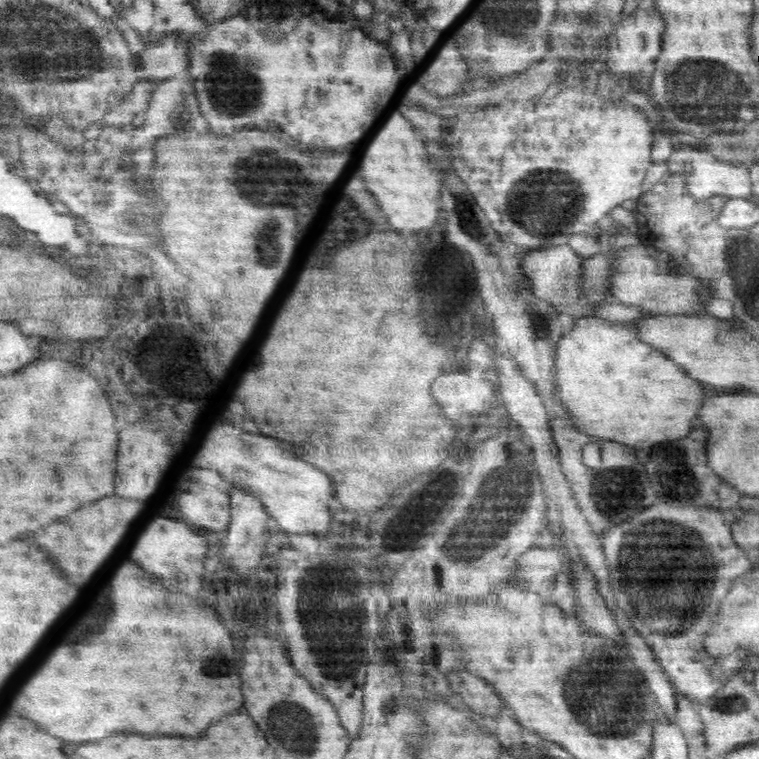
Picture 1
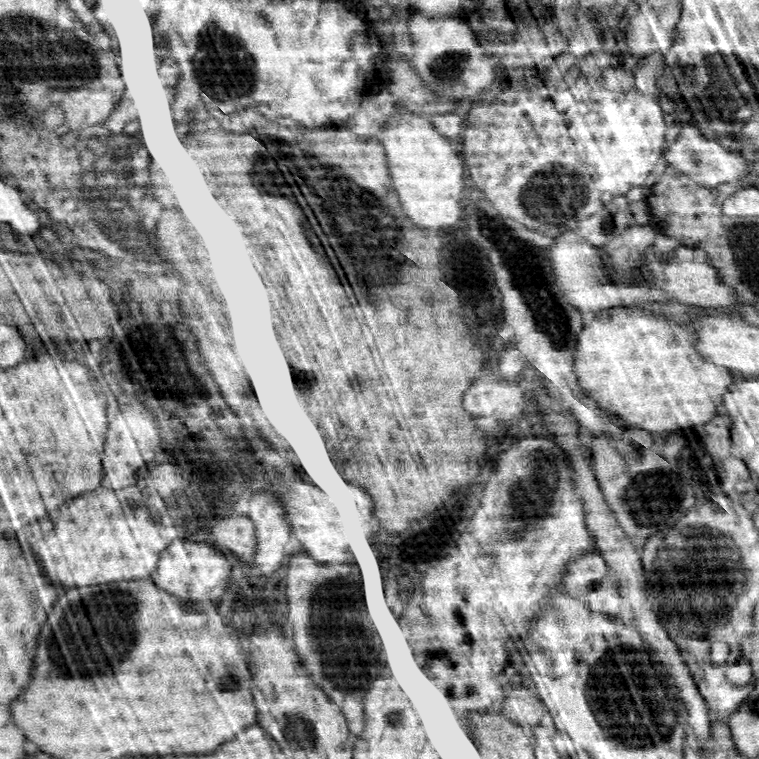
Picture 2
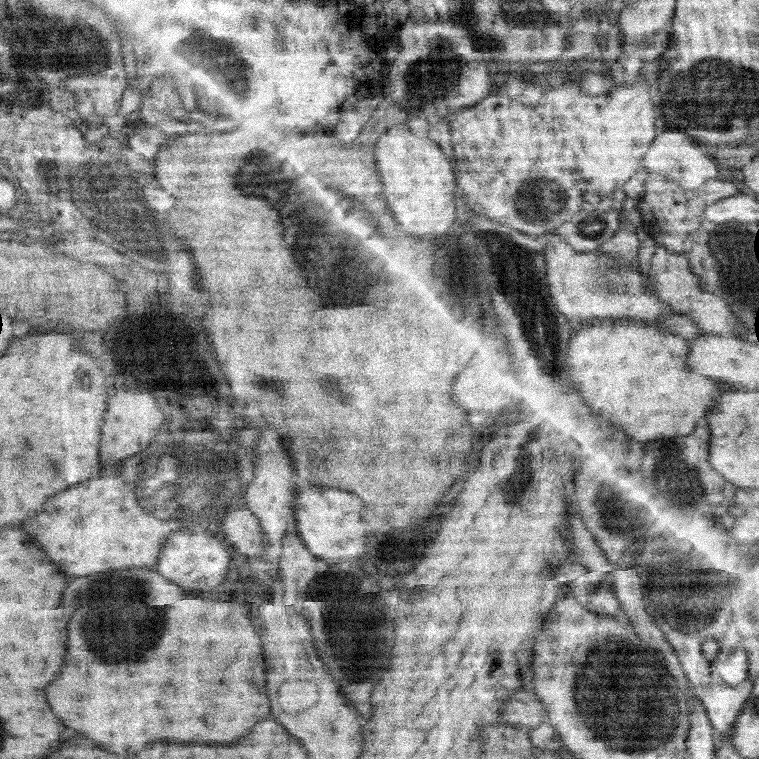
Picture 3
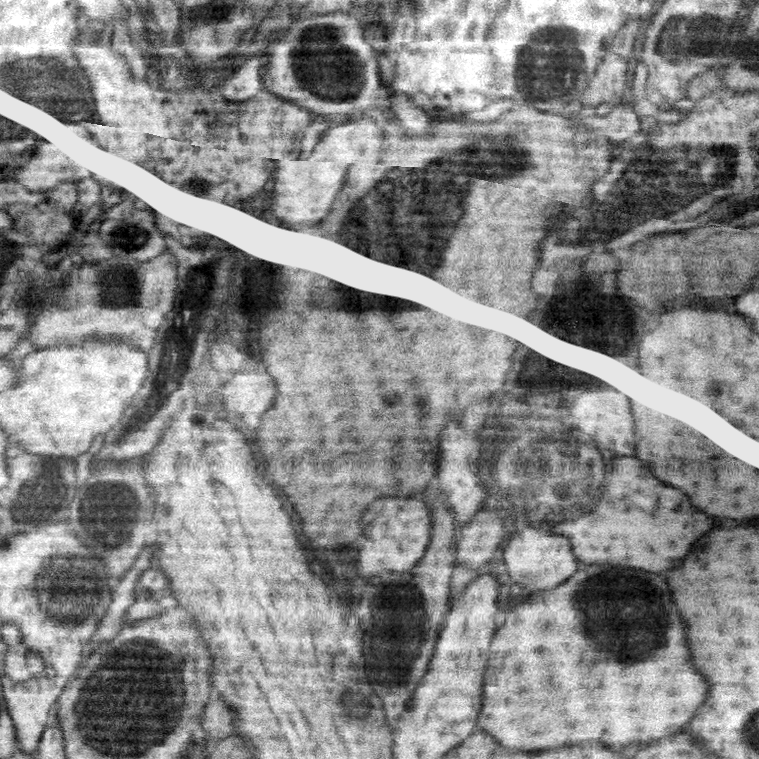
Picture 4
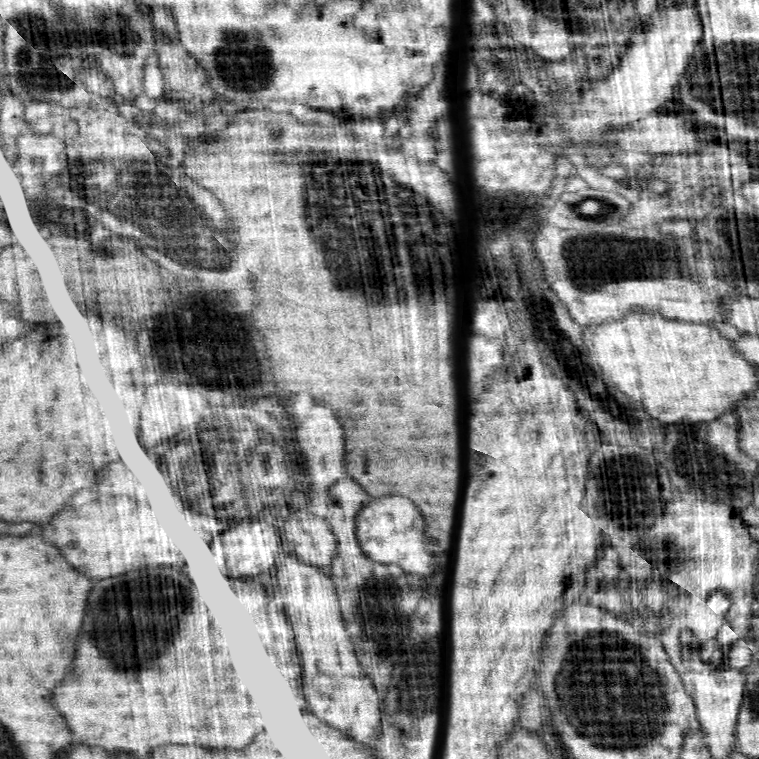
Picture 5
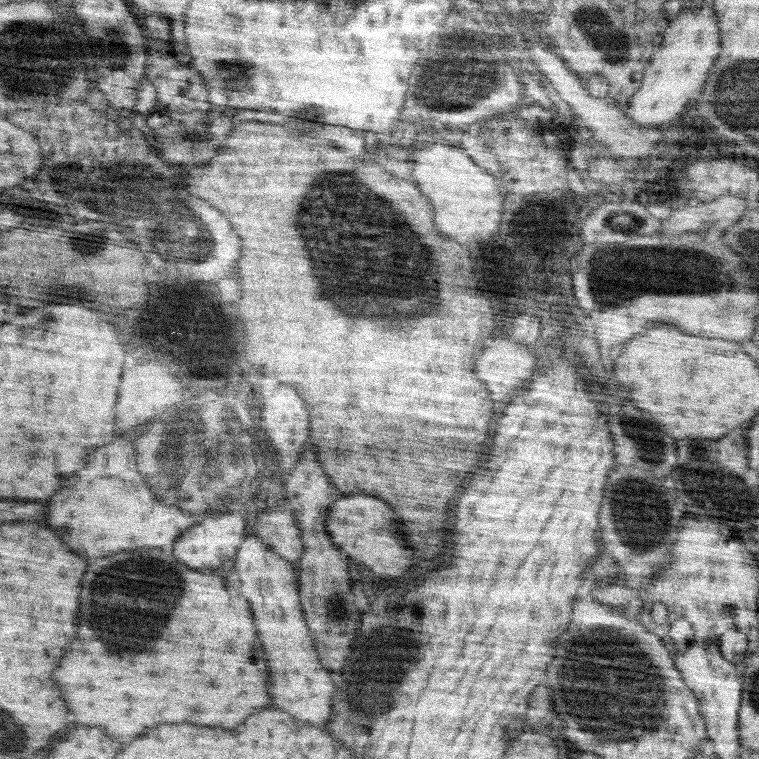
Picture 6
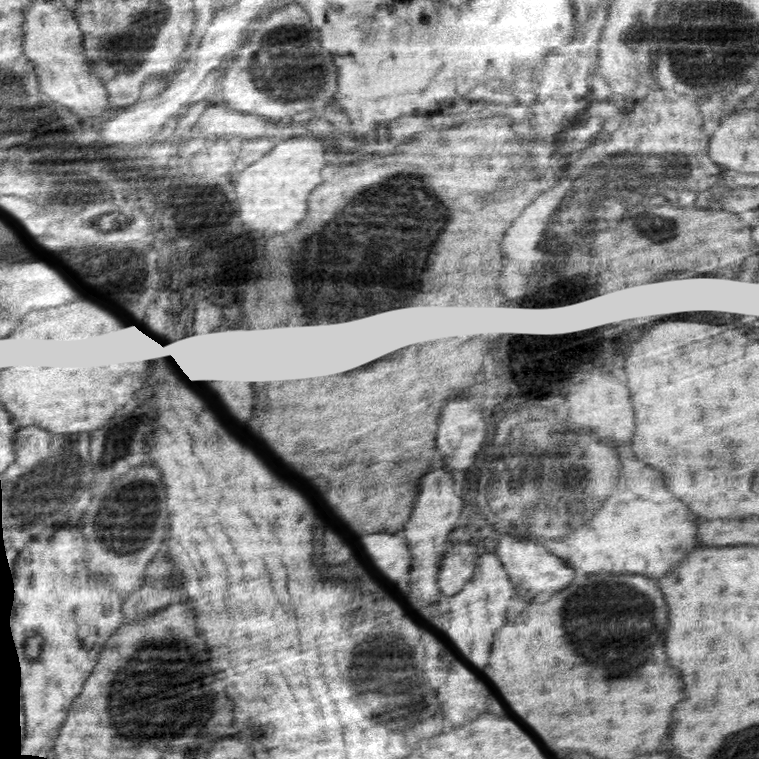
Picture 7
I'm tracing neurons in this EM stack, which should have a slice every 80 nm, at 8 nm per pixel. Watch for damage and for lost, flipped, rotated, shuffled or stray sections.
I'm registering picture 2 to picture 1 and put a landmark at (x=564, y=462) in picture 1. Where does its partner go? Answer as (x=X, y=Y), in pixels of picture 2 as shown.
(x=594, y=469)

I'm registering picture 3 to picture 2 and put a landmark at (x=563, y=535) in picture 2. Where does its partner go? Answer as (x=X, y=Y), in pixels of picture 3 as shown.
(x=538, y=538)

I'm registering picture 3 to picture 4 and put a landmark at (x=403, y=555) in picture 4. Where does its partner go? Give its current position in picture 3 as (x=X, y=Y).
(x=332, y=549)

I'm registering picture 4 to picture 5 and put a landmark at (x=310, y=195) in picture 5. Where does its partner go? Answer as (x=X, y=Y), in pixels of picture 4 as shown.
(x=455, y=189)

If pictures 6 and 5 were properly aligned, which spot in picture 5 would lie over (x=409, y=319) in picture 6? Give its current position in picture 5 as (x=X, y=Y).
(x=442, y=306)

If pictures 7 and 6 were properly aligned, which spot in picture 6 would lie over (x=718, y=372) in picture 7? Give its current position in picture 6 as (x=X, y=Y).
(x=37, y=352)

